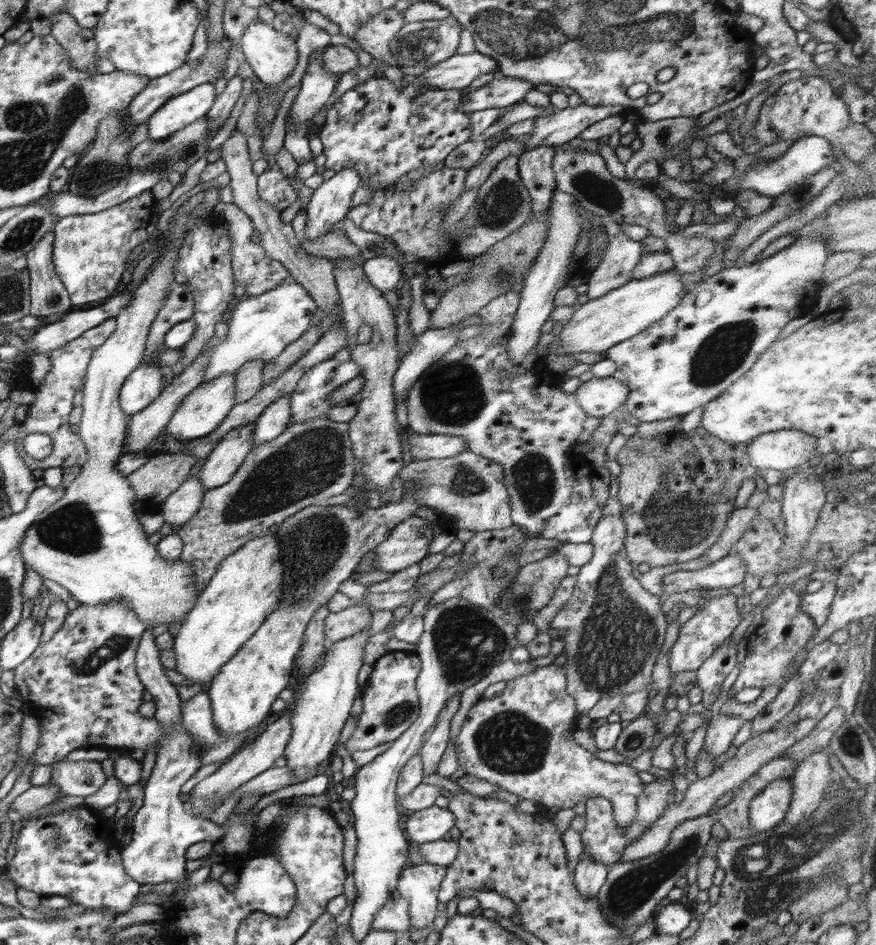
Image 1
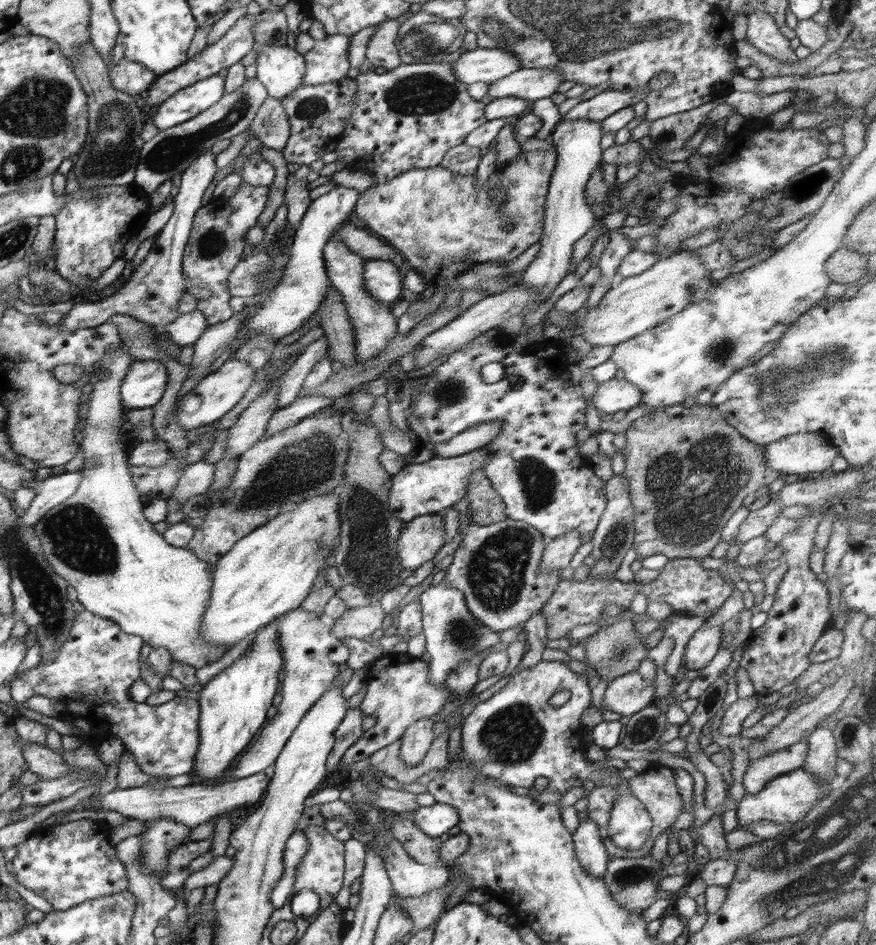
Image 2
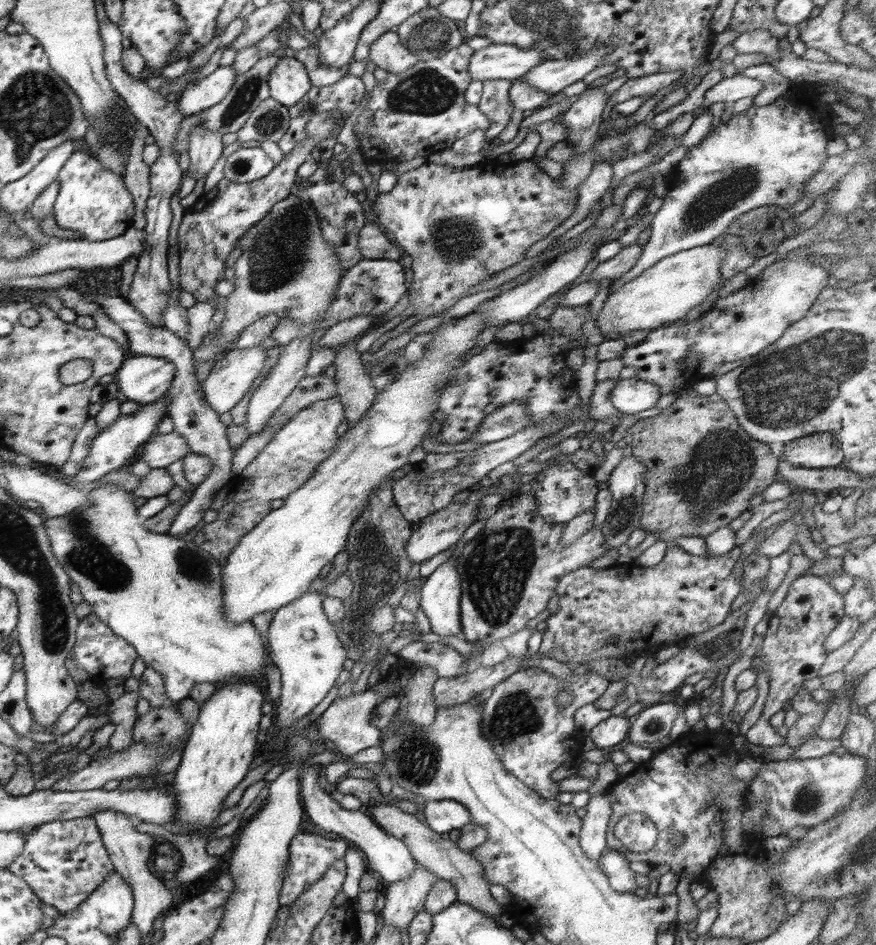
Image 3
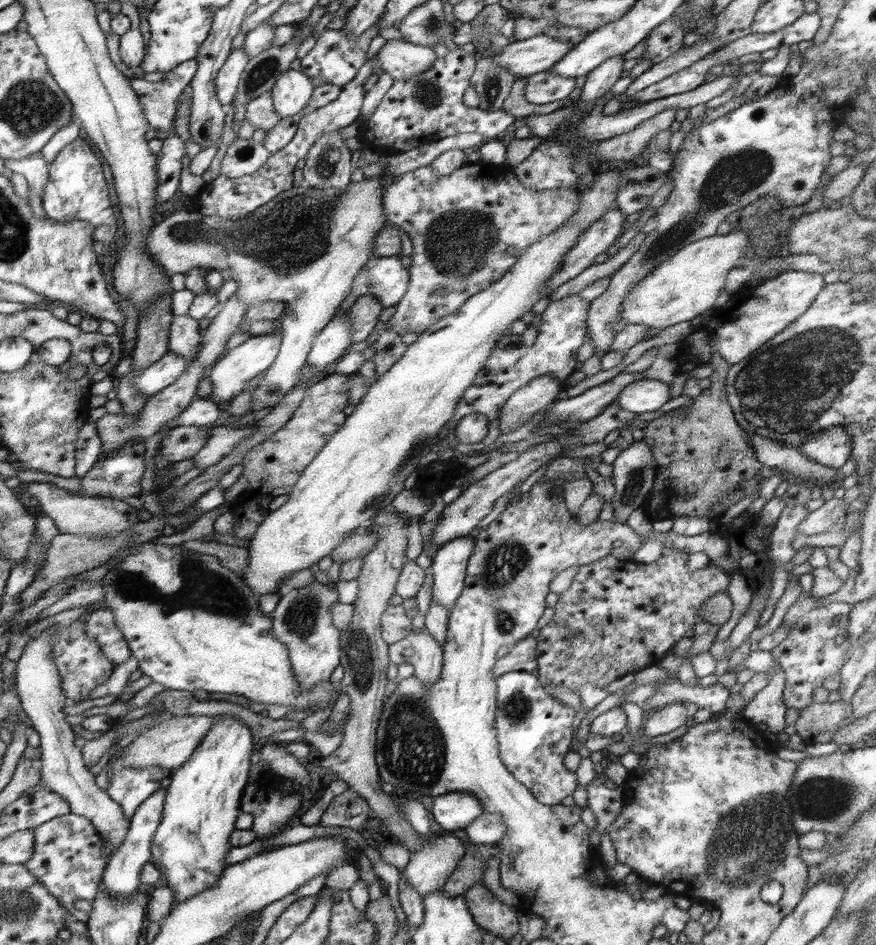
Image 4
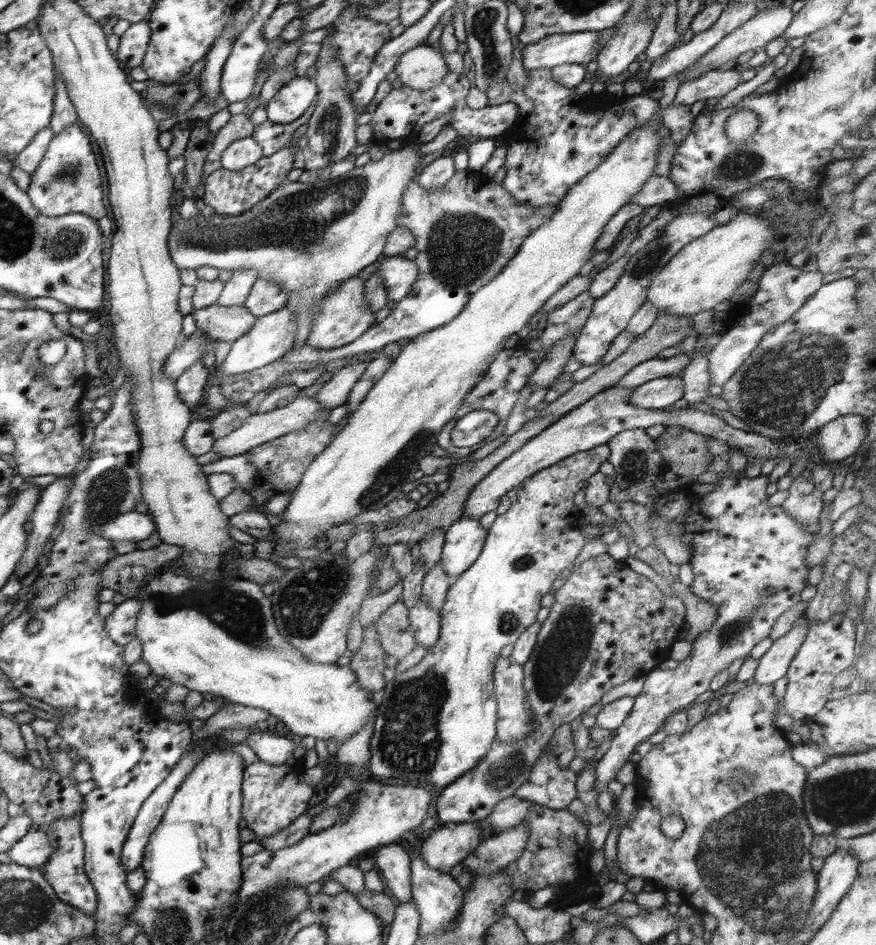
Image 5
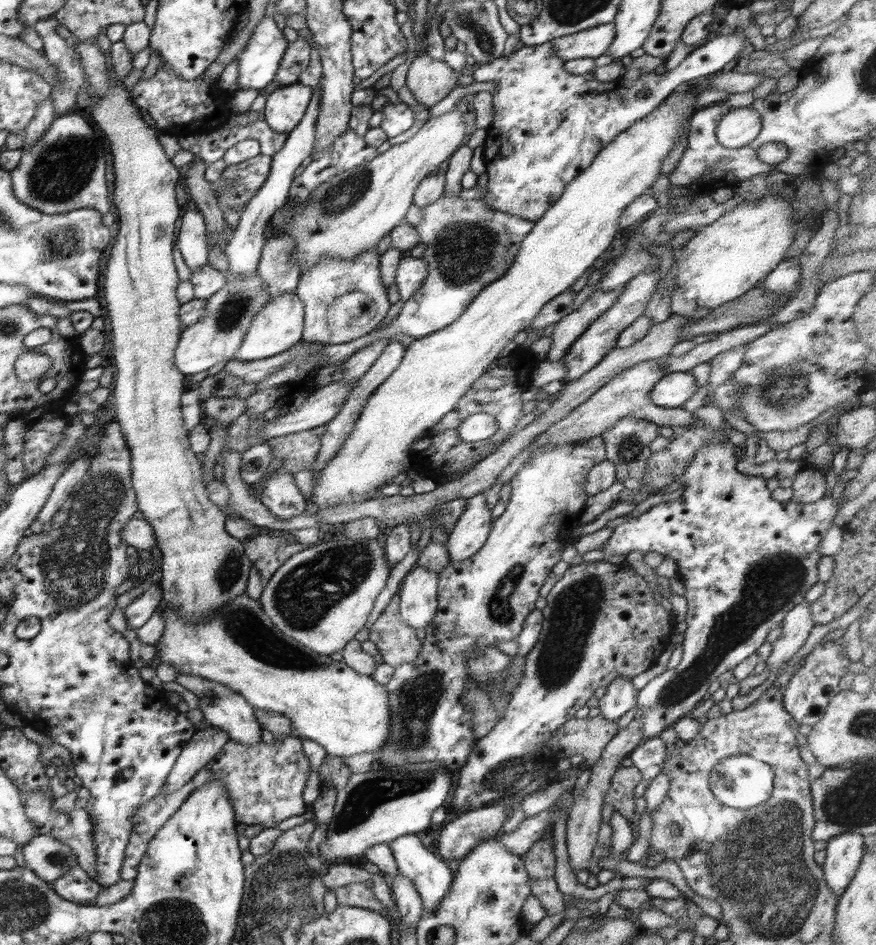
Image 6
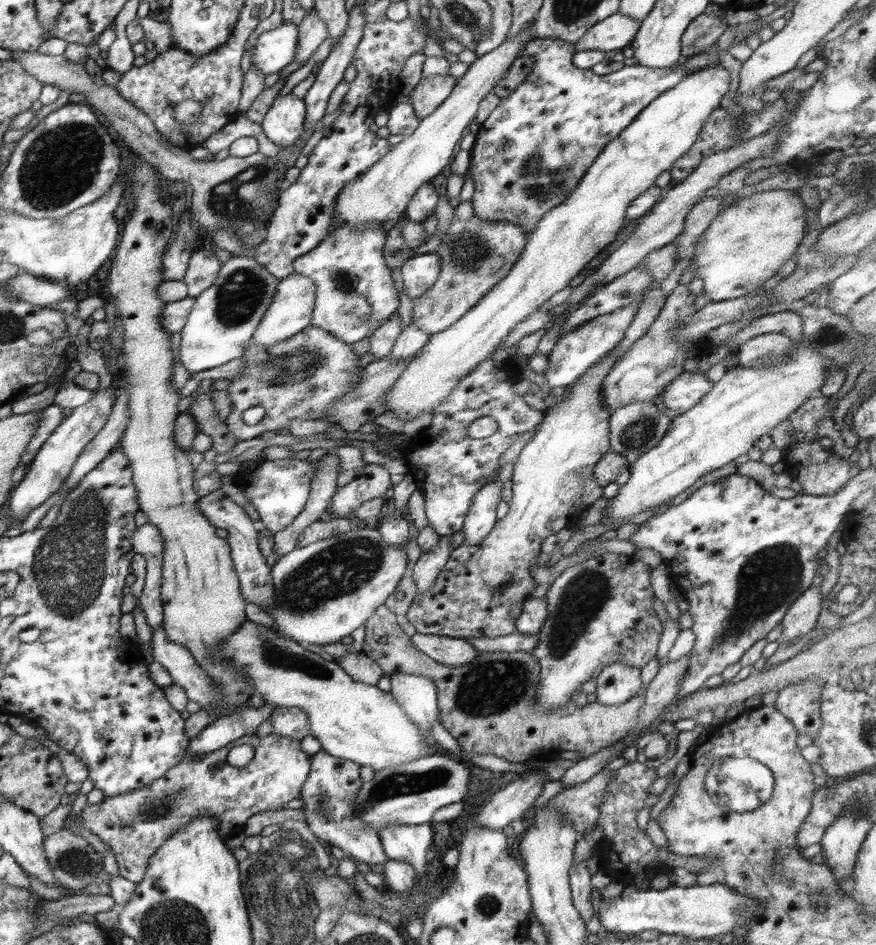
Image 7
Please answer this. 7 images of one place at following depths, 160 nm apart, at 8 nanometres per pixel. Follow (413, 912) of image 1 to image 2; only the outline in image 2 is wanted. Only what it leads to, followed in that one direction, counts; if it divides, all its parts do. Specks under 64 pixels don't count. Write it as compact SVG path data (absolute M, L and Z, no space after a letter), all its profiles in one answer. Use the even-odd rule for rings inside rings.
M390 839L381 848L383 858L394 894L398 897L417 897L430 890L446 886L450 869L445 866L428 866L416 862L404 850L403 844Z

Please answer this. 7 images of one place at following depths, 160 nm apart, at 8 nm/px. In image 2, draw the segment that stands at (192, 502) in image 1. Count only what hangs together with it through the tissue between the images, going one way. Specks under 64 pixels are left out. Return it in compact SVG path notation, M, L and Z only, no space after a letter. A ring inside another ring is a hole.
M204 458L187 467L171 494L182 505L193 496L206 495L215 475L215 465L206 463Z

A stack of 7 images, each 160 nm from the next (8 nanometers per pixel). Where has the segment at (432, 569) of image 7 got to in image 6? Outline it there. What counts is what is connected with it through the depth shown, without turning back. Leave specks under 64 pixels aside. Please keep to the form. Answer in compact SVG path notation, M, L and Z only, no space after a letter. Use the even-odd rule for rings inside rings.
M416 564L399 584L400 616L412 628L426 628L438 610L439 574Z

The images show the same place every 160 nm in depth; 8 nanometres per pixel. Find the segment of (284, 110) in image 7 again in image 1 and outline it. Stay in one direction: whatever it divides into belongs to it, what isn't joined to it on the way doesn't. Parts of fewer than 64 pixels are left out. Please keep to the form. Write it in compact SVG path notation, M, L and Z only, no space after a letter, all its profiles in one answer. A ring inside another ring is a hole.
M261 19L253 20L237 41L239 49L245 54L245 60L253 68L254 75L266 86L275 86L283 82L297 67L299 52L295 40L289 34L274 29L271 23L263 22Z

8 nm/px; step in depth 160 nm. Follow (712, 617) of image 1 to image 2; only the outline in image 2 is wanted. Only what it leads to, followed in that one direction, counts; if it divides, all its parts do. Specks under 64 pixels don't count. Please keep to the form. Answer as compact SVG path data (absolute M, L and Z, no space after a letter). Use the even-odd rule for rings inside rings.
M706 620L704 624L692 635L683 654L682 669L685 670L702 670L708 667L708 662L718 654L721 649L722 631L721 627L708 627L705 625L708 623Z

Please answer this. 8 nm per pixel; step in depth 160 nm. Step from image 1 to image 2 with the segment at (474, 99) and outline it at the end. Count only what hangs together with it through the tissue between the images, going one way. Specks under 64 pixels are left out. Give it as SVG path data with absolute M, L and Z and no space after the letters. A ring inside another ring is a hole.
M522 67L520 70L489 85L488 96L494 99L515 96L537 101L550 98L564 81L558 69L537 69Z

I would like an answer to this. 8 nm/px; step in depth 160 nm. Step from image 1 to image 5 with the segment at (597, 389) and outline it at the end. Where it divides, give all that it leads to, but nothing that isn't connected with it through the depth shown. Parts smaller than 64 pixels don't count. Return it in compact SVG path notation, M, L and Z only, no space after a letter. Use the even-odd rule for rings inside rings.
M660 377L649 380L634 389L631 401L645 409L666 409L683 398L685 392L680 377Z

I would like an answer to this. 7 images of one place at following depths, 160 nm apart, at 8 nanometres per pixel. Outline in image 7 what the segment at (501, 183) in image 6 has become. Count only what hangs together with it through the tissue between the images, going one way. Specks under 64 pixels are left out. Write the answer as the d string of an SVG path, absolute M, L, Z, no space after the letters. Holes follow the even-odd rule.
M536 37L532 42L529 42L522 50L519 57L522 55L531 56L535 58L535 66L531 66L532 70L529 71L525 81L520 83L506 98L501 99L498 106L490 113L490 116L481 124L480 130L475 134L475 143L470 150L471 159L468 170L465 172L465 179L471 178L474 181L474 195L471 197L472 206L474 207L474 217L486 221L495 221L502 223L511 223L524 229L526 233L530 233L536 229L538 222L556 206L564 202L564 199L571 194L580 179L586 174L588 167L597 159L600 151L609 143L613 138L616 138L627 126L630 126L641 110L644 110L653 100L656 100L660 94L664 94L673 86L676 86L686 75L702 70L710 65L713 60L717 60L717 53L715 49L709 52L696 54L690 56L688 61L682 65L668 69L653 69L647 66L640 65L624 65L618 71L609 74L595 74L591 69L582 70L578 68L573 62L573 56L576 50L569 42L555 39L555 38L538 38Z

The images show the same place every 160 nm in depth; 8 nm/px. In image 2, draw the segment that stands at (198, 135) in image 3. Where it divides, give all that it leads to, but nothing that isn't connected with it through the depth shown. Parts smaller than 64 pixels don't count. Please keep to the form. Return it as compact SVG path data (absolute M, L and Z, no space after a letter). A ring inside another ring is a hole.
M208 149L202 151L190 166L177 177L178 194L173 198L174 210L166 226L157 234L155 246L148 252L146 259L134 272L124 287L108 298L95 302L76 302L76 305L65 314L60 323L60 330L76 332L76 330L95 328L105 324L114 315L128 315L136 320L158 327L168 327L179 315L180 297L186 292L182 276L183 253L188 244L193 219L202 207L202 198L213 182L217 172L215 155Z

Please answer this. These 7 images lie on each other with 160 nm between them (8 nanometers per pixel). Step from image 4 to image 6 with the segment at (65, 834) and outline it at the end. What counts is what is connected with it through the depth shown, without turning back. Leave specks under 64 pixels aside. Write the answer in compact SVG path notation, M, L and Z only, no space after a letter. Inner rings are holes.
M76 864L75 868L70 869L63 877L54 881L54 884L55 890L60 895L63 895L65 899L69 899L80 905L91 905L103 890L103 886L95 879L92 879L87 871L79 864Z

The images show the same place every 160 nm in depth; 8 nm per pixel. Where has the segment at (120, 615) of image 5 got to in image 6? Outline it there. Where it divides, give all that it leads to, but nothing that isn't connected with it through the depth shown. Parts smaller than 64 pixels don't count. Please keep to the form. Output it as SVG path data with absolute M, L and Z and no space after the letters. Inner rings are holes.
M153 583L150 589L134 599L123 609L127 624L137 630L149 621L155 613L156 607L161 605L162 589L160 583Z

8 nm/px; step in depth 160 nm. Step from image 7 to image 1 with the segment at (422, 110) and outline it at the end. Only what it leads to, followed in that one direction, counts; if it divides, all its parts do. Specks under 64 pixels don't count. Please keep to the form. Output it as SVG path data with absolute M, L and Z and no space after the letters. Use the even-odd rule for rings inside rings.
M394 7L388 8L365 22L353 38L373 59L390 61L391 66L397 66L398 62L390 50L390 43L404 25L403 12Z

